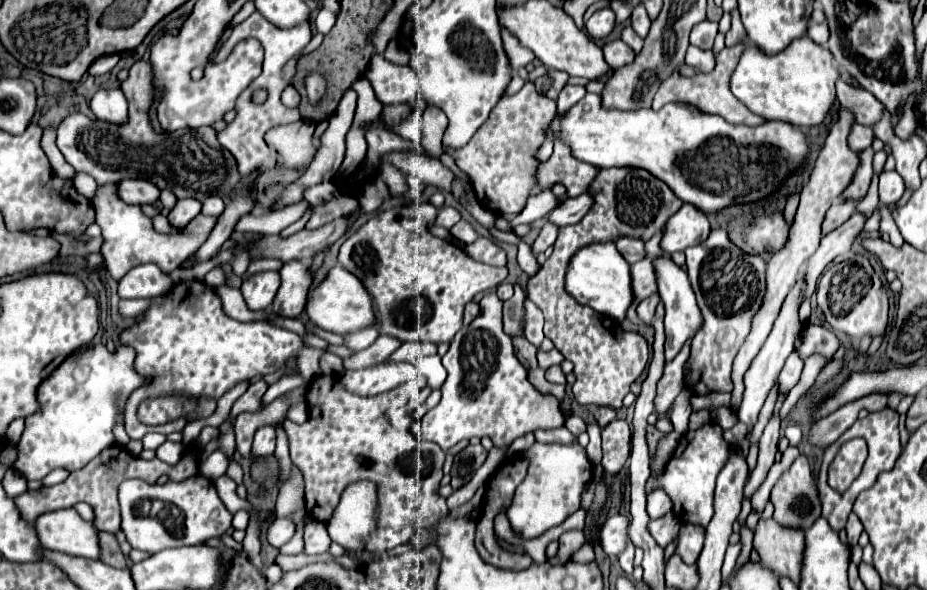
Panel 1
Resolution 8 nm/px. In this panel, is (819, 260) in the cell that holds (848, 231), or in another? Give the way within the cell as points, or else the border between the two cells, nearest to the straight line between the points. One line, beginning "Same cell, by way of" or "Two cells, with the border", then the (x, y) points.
Same cell, by way of (835, 248)

